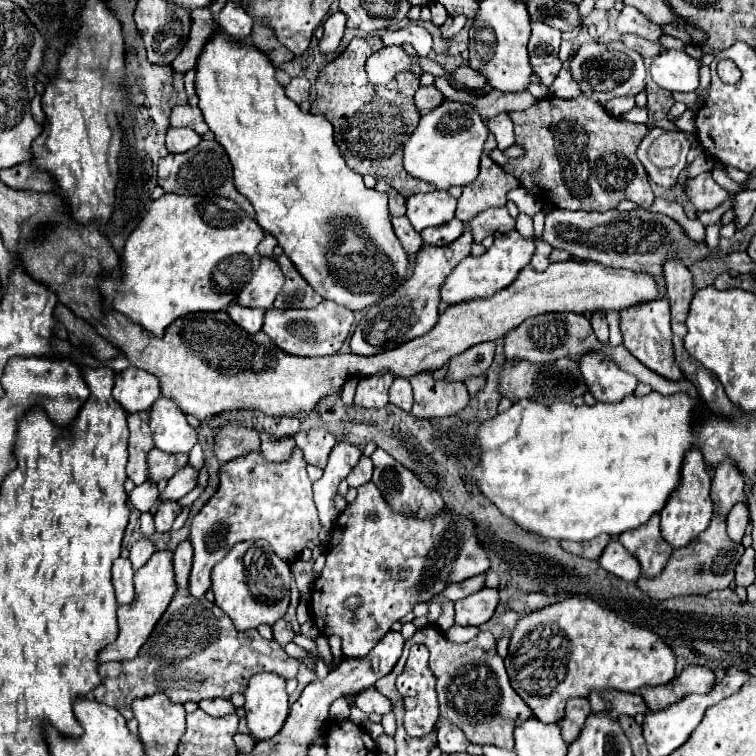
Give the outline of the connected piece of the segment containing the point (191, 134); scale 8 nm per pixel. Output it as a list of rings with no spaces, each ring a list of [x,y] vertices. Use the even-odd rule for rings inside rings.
[[[168,128],[166,134],[166,148],[170,154],[178,154],[178,152],[188,152],[194,146],[200,144],[200,134],[196,134],[192,128]]]

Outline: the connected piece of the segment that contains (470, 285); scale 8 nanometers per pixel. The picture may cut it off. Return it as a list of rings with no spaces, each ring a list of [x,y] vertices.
[[[516,230],[498,236],[494,240],[494,244],[482,256],[468,256],[452,270],[452,274],[444,280],[444,284],[440,288],[442,304],[452,306],[452,304],[460,304],[460,302],[470,302],[470,300],[494,296],[496,292],[504,290],[506,286],[510,286],[518,278],[520,270],[534,256],[534,250],[536,250],[534,238],[522,238]]]

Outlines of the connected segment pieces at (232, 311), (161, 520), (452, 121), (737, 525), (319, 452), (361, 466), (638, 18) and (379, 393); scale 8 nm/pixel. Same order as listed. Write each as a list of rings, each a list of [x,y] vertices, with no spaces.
[[[230,304],[228,306],[228,314],[230,318],[242,326],[246,332],[250,334],[256,334],[262,330],[262,324],[264,324],[264,308],[242,308],[238,304]]]
[[[164,500],[160,502],[156,514],[154,514],[154,522],[156,522],[156,532],[170,532],[174,518],[182,512],[182,506],[178,502],[172,500]]]
[[[444,102],[420,118],[418,128],[404,144],[404,170],[418,180],[434,184],[436,190],[472,184],[478,176],[486,136],[488,130],[482,118],[468,104]]]
[[[736,504],[732,510],[730,510],[730,514],[728,514],[728,520],[726,520],[726,524],[728,524],[728,536],[734,540],[734,542],[742,542],[742,536],[744,536],[744,532],[746,532],[746,528],[748,528],[748,522],[750,522],[750,516],[748,516],[748,504]]]
[[[312,428],[310,432],[298,432],[294,440],[296,440],[296,446],[302,450],[304,460],[320,468],[326,466],[326,458],[336,444],[334,436],[322,428]]]
[[[362,456],[360,462],[358,462],[358,466],[348,474],[346,482],[348,482],[348,486],[358,488],[358,486],[362,486],[364,482],[368,482],[370,478],[372,478],[372,462],[370,462],[368,456]]]
[[[632,6],[622,8],[614,26],[616,26],[618,34],[636,34],[636,36],[642,36],[652,42],[658,42],[658,38],[662,36],[662,28],[658,24],[652,24],[646,16],[642,16]]]
[[[380,374],[380,376],[370,376],[362,378],[356,388],[354,396],[354,406],[356,408],[384,408],[388,404],[388,390],[390,384],[394,382],[392,374]]]

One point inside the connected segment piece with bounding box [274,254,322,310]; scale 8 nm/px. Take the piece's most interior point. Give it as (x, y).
(295, 293)

